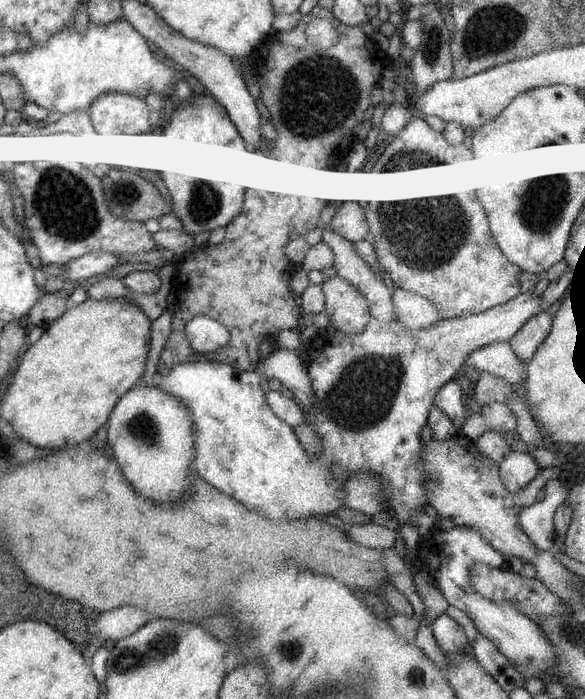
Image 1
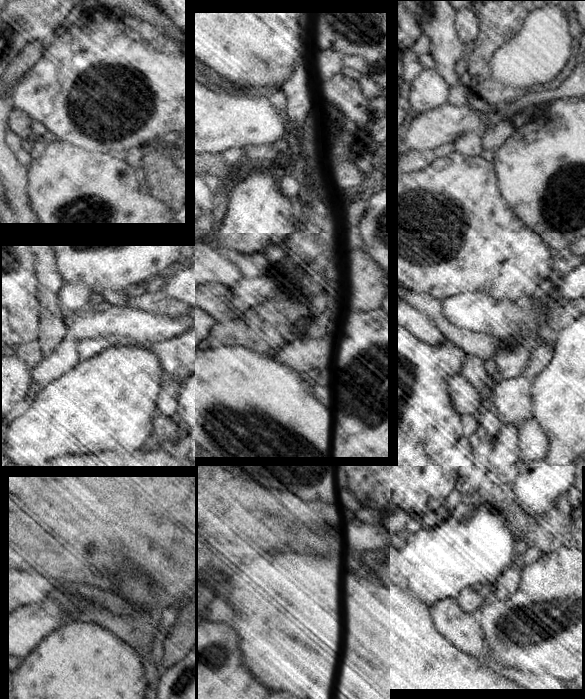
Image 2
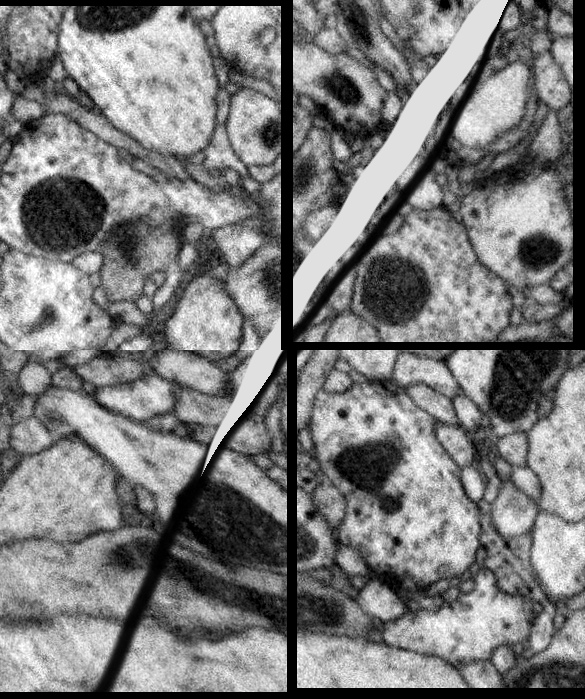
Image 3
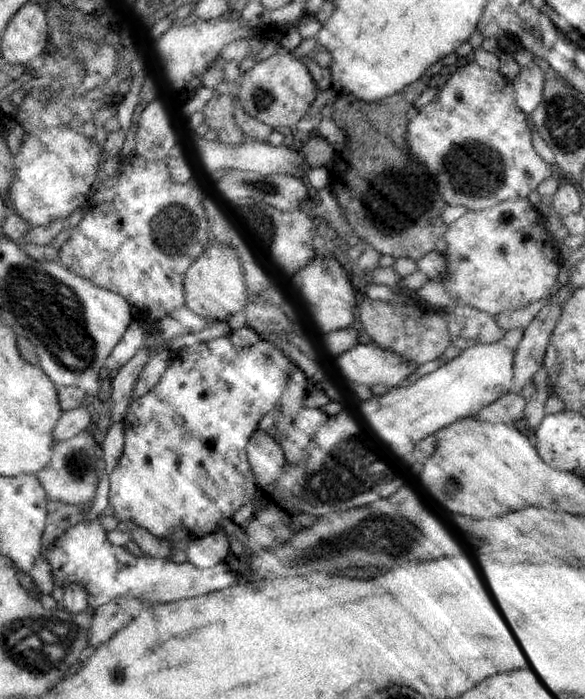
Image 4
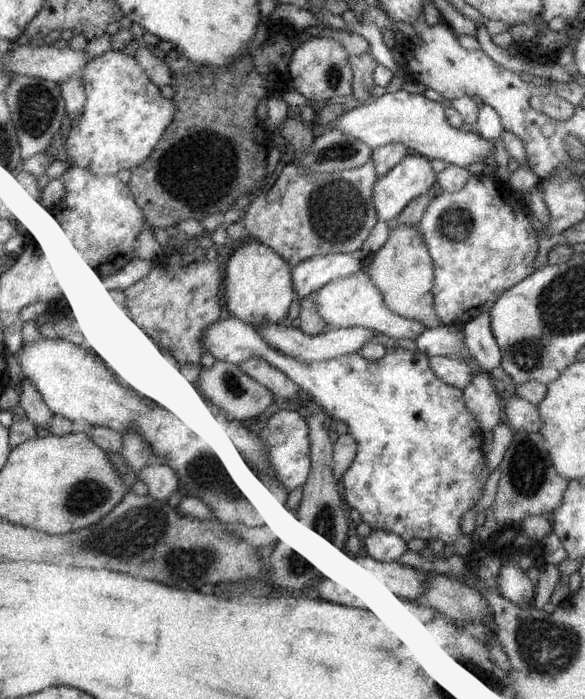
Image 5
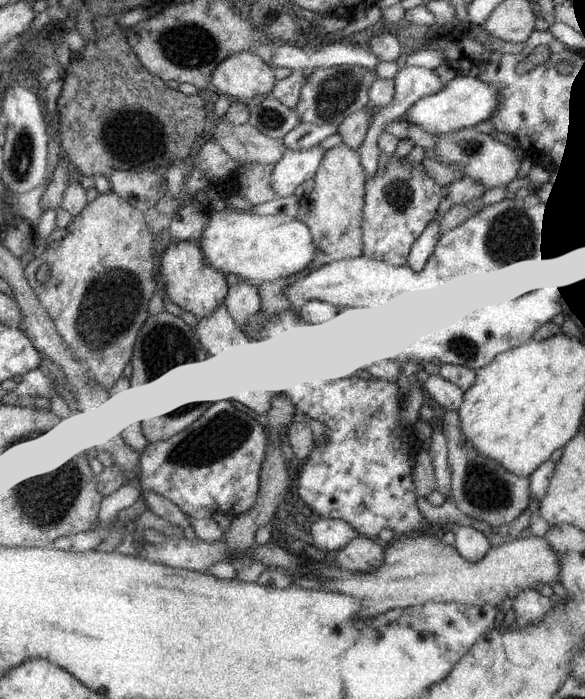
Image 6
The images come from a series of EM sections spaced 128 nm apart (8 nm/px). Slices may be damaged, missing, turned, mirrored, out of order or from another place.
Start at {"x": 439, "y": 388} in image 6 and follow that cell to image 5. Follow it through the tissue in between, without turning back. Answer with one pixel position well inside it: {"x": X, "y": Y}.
{"x": 523, "y": 417}

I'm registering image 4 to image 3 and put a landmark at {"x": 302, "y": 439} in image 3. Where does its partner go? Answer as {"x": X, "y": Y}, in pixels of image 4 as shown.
{"x": 282, "y": 390}

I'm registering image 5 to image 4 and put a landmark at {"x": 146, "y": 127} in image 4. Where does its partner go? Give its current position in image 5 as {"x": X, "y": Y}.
{"x": 481, "y": 137}

